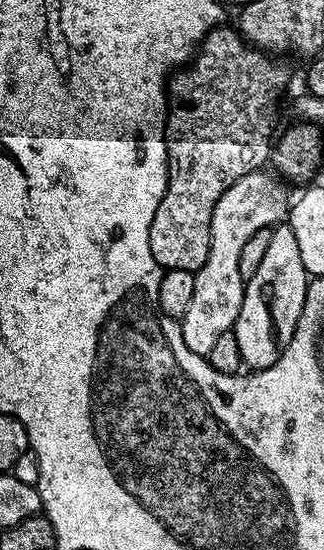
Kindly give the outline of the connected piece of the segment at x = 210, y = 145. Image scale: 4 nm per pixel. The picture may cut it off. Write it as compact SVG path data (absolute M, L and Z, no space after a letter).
M220 26L213 28L207 37L199 45L193 59L186 65L185 70L179 70L170 77L169 80L169 104L167 113L167 189L161 198L161 206L157 206L157 214L153 214L153 226L149 226L149 250L153 250L153 258L159 263L160 269L166 270L189 270L196 273L205 266L205 258L209 258L209 234L211 233L211 223L213 222L213 206L237 182L237 178L245 178L245 174L260 171L270 161L273 151L273 141L276 139L275 119L279 116L279 95L283 92L283 87L291 80L291 72L282 64L282 59L274 55L260 52L243 39L242 34L234 27Z

